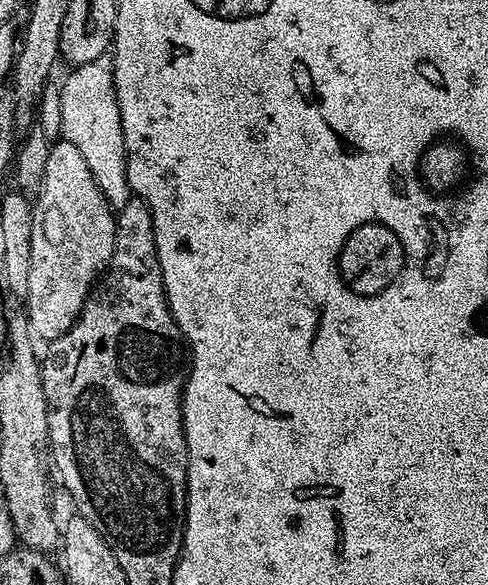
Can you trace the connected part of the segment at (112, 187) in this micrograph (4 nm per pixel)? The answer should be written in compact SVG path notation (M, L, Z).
M105 56L98 60L90 60L90 64L75 67L60 86L62 96L62 128L63 141L74 144L78 152L86 159L86 165L106 200L119 208L133 198L132 189L126 176L126 152L122 136L122 116L118 108L118 96L114 88L112 75L112 59Z

